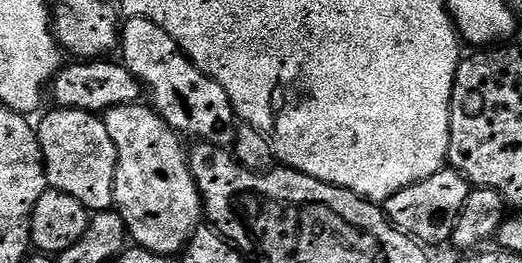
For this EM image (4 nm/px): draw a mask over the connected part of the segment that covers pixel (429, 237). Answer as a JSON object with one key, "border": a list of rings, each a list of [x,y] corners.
{"border":[[[441,169],[433,176],[389,196],[385,203],[387,221],[396,230],[410,234],[416,242],[428,247],[435,246],[438,242],[450,243],[451,233],[455,230],[457,220],[465,208],[465,200],[469,200],[472,189],[467,177],[459,171]]]}

